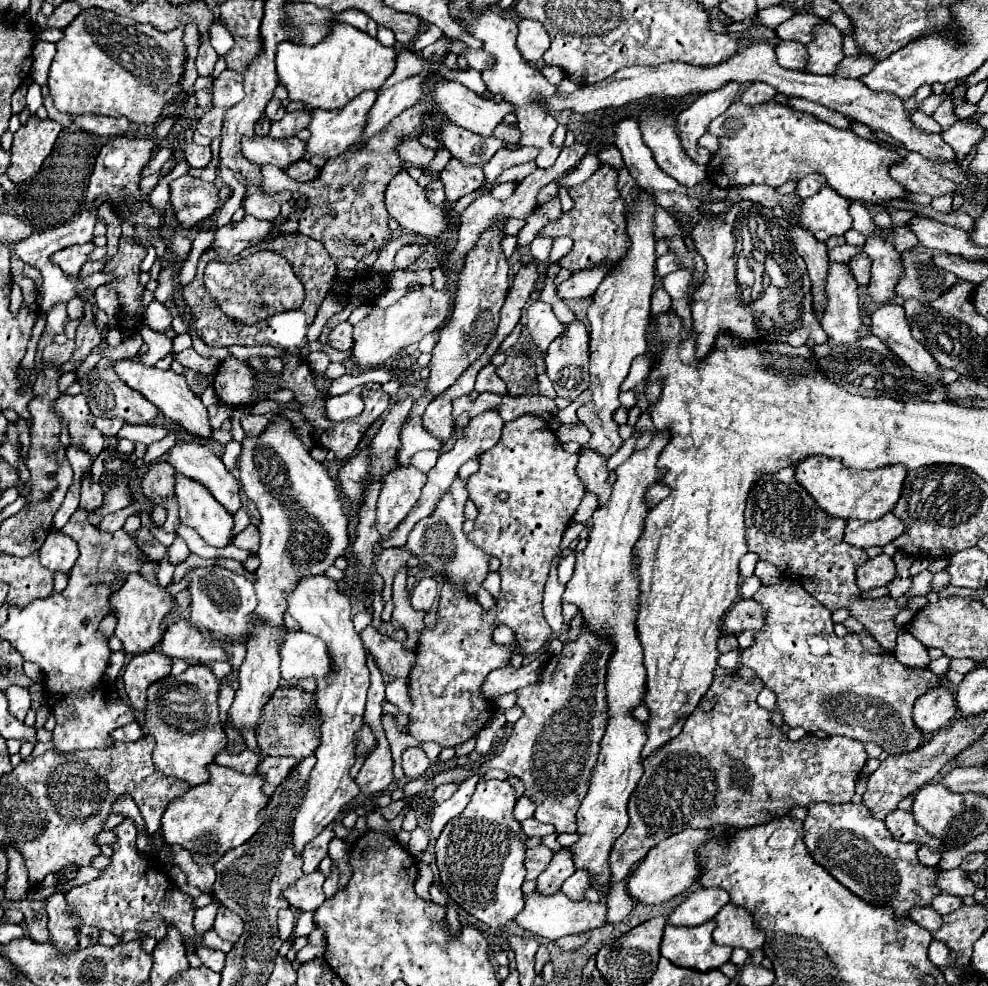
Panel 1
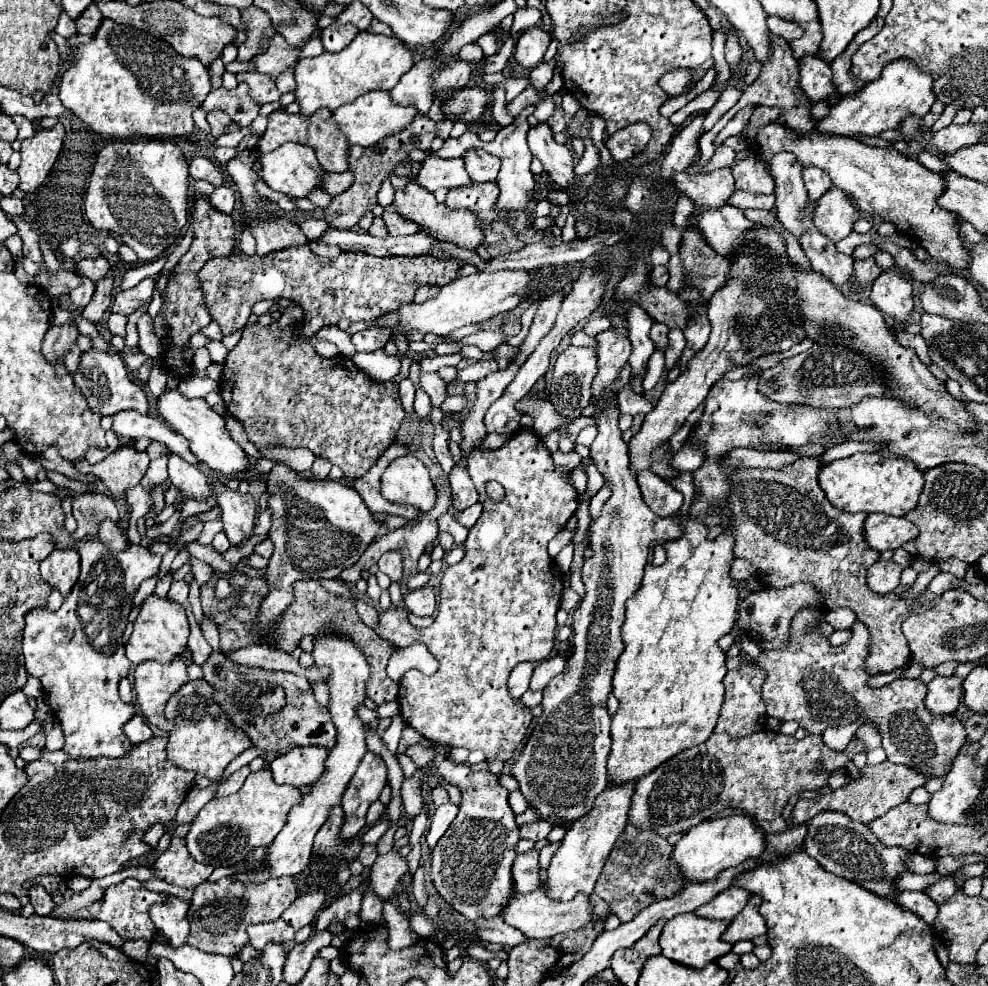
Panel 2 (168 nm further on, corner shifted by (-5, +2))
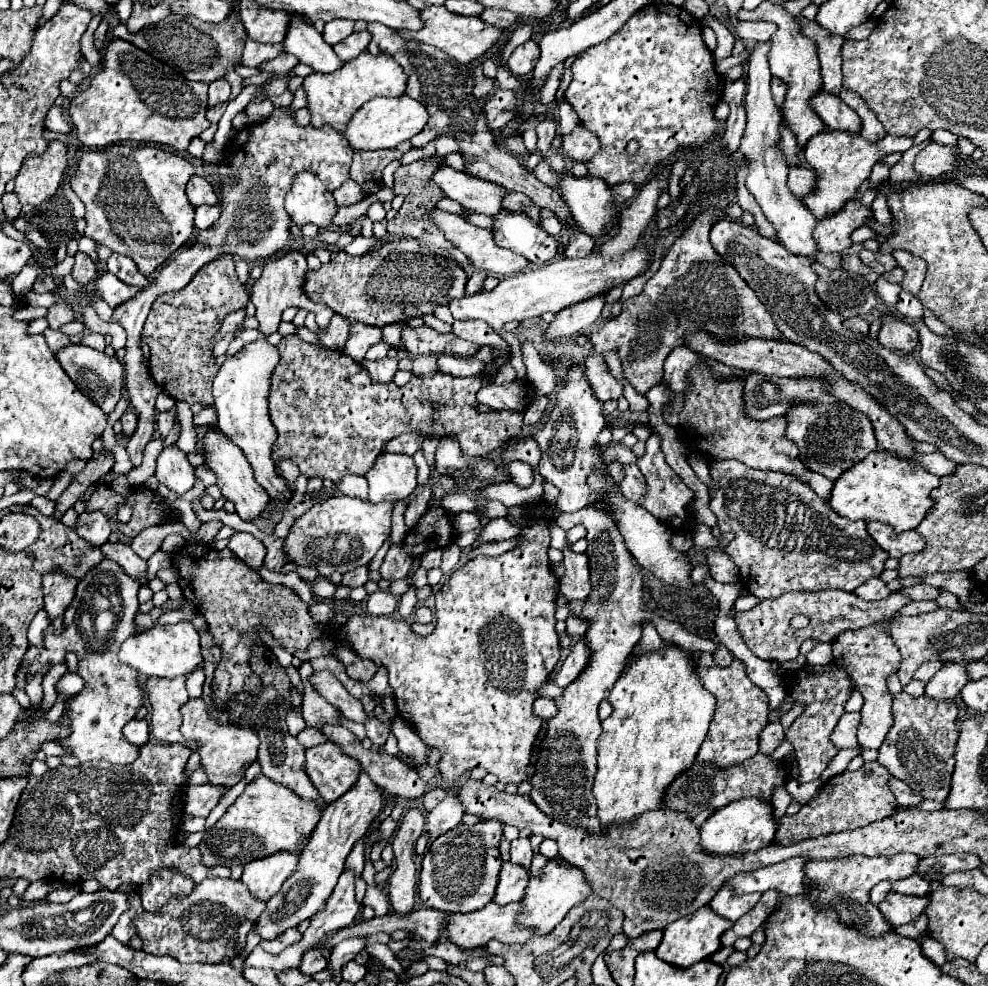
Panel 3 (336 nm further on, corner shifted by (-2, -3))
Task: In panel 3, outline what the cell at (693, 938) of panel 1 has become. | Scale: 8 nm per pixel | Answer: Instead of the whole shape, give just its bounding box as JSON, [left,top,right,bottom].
[656,906,732,968]

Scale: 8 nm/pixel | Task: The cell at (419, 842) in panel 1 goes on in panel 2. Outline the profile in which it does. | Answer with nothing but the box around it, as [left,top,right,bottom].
[371,834,409,899]

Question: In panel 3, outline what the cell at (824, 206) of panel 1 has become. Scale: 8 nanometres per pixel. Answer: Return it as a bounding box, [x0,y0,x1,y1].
[814,200,872,252]

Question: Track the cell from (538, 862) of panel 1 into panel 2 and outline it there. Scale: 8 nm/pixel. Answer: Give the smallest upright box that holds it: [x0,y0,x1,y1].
[513,851,539,893]

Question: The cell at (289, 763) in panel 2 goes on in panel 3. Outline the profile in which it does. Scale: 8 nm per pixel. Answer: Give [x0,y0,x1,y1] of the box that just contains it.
[306,742,362,804]

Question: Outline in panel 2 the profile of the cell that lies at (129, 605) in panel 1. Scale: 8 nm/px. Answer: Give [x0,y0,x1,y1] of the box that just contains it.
[125,595,191,665]

